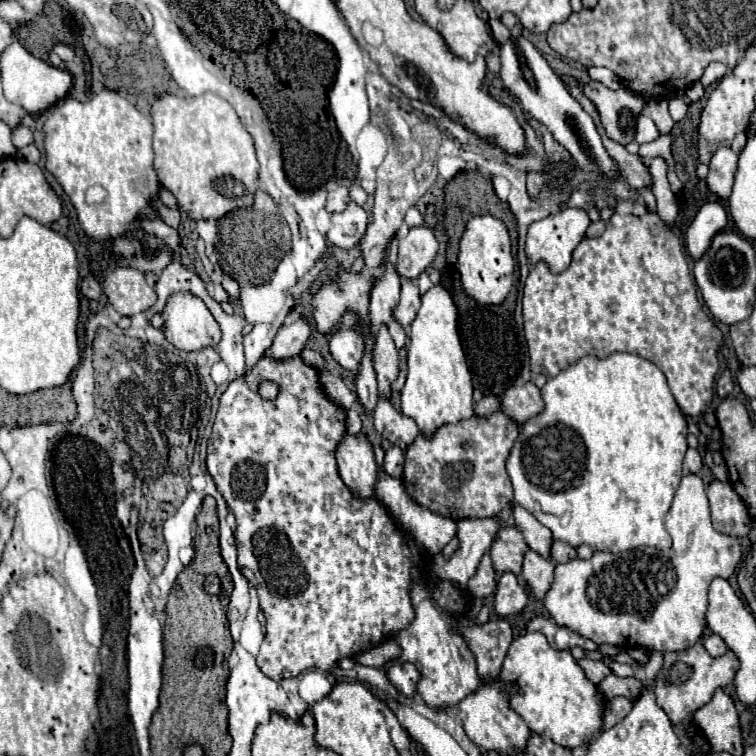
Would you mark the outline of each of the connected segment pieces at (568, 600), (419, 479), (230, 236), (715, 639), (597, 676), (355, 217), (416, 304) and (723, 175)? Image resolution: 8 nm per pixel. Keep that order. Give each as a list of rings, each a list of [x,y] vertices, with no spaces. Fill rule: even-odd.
[[[688,474],[682,478],[680,482],[680,488],[676,492],[676,498],[672,502],[672,508],[666,516],[666,526],[668,526],[668,534],[672,536],[672,548],[666,550],[666,552],[660,552],[656,548],[638,548],[638,550],[632,550],[632,552],[622,552],[622,554],[616,554],[612,556],[610,552],[596,552],[590,560],[580,560],[580,558],[574,558],[572,562],[568,564],[558,564],[556,566],[556,576],[554,576],[554,582],[544,598],[544,606],[546,610],[550,612],[552,620],[558,624],[558,626],[566,626],[574,632],[578,632],[580,636],[584,638],[590,638],[592,642],[596,644],[614,644],[614,646],[622,646],[622,648],[634,648],[634,646],[642,646],[650,652],[654,650],[660,650],[660,652],[674,652],[674,650],[684,650],[684,648],[690,648],[692,644],[696,644],[696,640],[702,636],[702,628],[706,626],[706,608],[708,608],[708,586],[714,578],[728,578],[734,574],[736,570],[736,564],[740,562],[742,558],[742,550],[740,550],[740,544],[738,544],[738,538],[734,536],[726,536],[718,530],[714,530],[712,522],[710,522],[710,506],[708,506],[708,498],[706,498],[706,486],[704,482],[696,476],[696,474]]]
[[[502,410],[490,414],[488,418],[472,416],[456,424],[444,424],[442,428],[436,430],[432,438],[420,434],[406,450],[402,484],[416,504],[436,514],[448,516],[452,520],[496,516],[512,502],[512,484],[508,484],[508,474],[504,472],[504,464],[516,436],[518,436],[518,424],[512,418],[508,418]]]
[[[256,190],[250,208],[238,208],[218,220],[218,262],[222,270],[238,284],[264,284],[276,272],[276,264],[290,252],[290,228],[278,214],[276,202],[262,190]]]
[[[710,632],[710,634],[706,636],[704,646],[706,646],[706,650],[708,650],[708,654],[710,654],[712,658],[718,658],[718,656],[726,654],[726,650],[728,650],[726,644],[724,644],[724,640],[722,640],[720,636],[716,636],[714,632]]]
[[[584,656],[582,660],[578,660],[578,664],[584,668],[584,672],[586,672],[586,676],[588,676],[588,680],[592,680],[596,686],[612,672],[604,662],[596,662],[596,660],[590,660],[588,656]]]
[[[350,202],[344,212],[332,214],[328,240],[338,248],[352,248],[360,242],[368,226],[368,214],[356,202]]]
[[[402,280],[402,292],[400,300],[394,310],[394,318],[402,328],[410,328],[412,320],[416,318],[416,312],[420,308],[420,292],[418,286],[412,280]]]
[[[718,148],[716,154],[712,156],[710,166],[708,166],[710,168],[708,178],[706,178],[708,188],[724,200],[732,192],[736,164],[738,164],[738,154],[732,152],[732,148]]]

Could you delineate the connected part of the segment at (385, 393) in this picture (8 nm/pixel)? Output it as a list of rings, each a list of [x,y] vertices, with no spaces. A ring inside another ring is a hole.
[[[382,324],[374,334],[374,348],[372,348],[372,364],[376,370],[378,392],[382,398],[390,398],[392,390],[390,384],[398,378],[398,350],[394,348],[394,340],[388,334],[386,324]]]

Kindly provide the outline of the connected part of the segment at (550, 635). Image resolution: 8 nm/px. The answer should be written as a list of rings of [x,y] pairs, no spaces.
[[[534,616],[532,620],[526,622],[526,630],[528,632],[542,632],[546,636],[546,640],[550,642],[550,646],[554,646],[554,636],[558,632],[558,626],[552,624],[552,620],[548,620],[544,616]]]

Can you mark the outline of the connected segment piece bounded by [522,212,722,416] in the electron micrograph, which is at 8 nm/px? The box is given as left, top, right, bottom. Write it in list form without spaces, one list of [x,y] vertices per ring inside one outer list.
[[[646,212],[642,218],[634,214],[612,214],[602,236],[584,238],[576,246],[572,264],[562,274],[552,274],[544,262],[534,264],[523,289],[522,315],[530,368],[534,374],[552,378],[580,360],[580,356],[608,356],[618,350],[638,354],[656,364],[668,378],[682,414],[700,416],[712,402],[722,332],[714,320],[704,314],[704,308],[698,302],[696,282],[690,276],[680,238],[658,218],[658,214]]]

